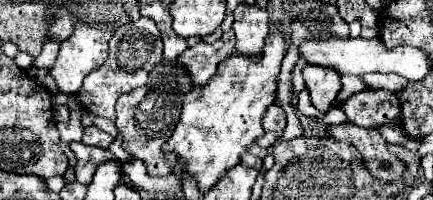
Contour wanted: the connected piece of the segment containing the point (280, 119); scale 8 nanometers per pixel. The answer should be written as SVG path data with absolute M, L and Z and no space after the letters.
M279 105L269 107L269 111L263 117L263 129L265 129L265 135L261 139L257 139L259 147L269 147L269 145L273 145L273 141L277 137L283 135L283 129L285 129L285 111Z

